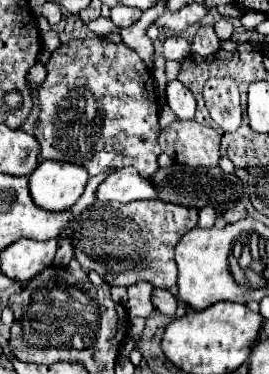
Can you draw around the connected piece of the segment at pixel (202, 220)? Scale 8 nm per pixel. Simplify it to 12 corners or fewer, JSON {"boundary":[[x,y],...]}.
{"boundary":[[203,207],[199,227],[213,227],[219,219],[215,207]]}

